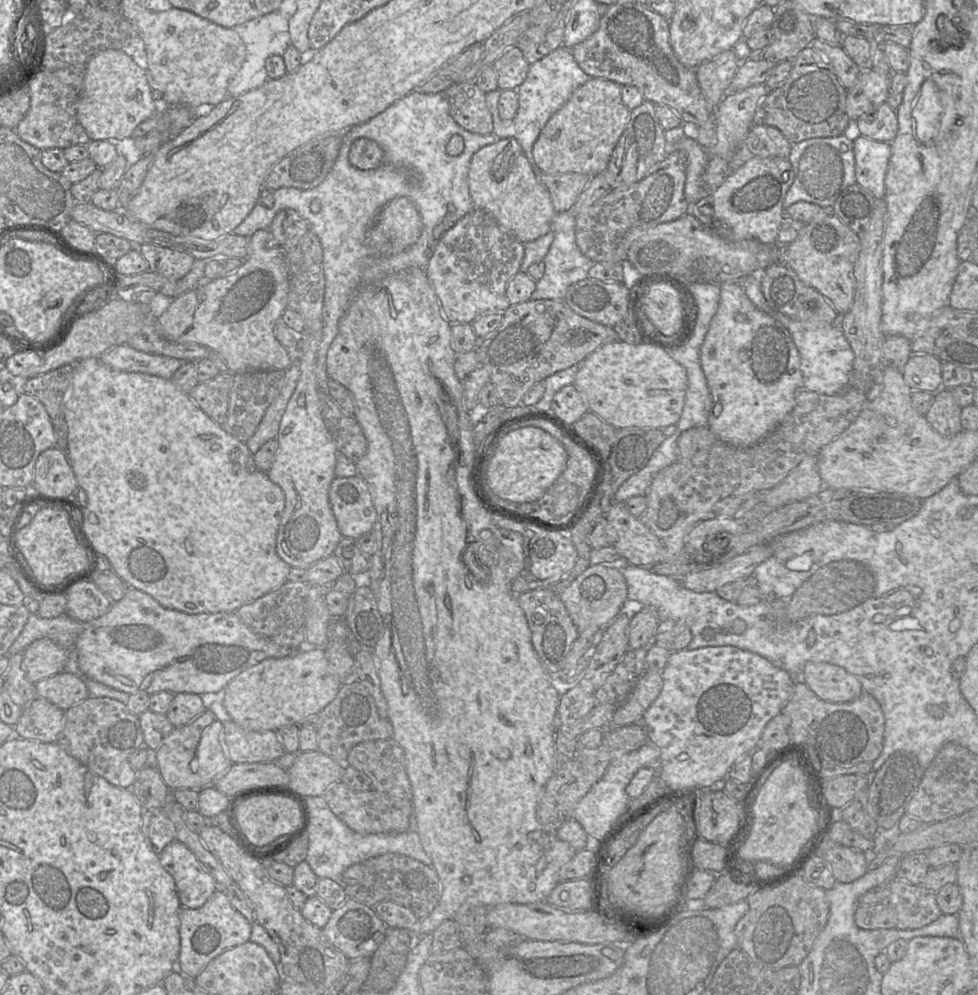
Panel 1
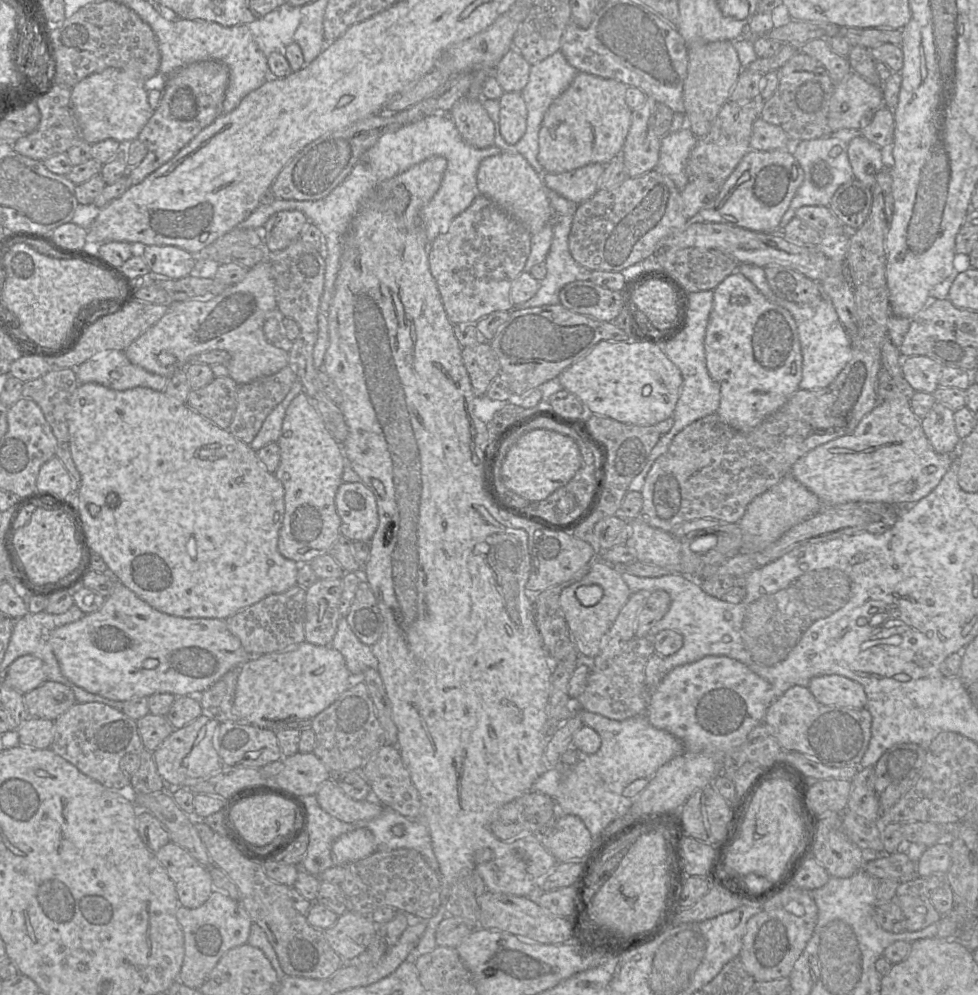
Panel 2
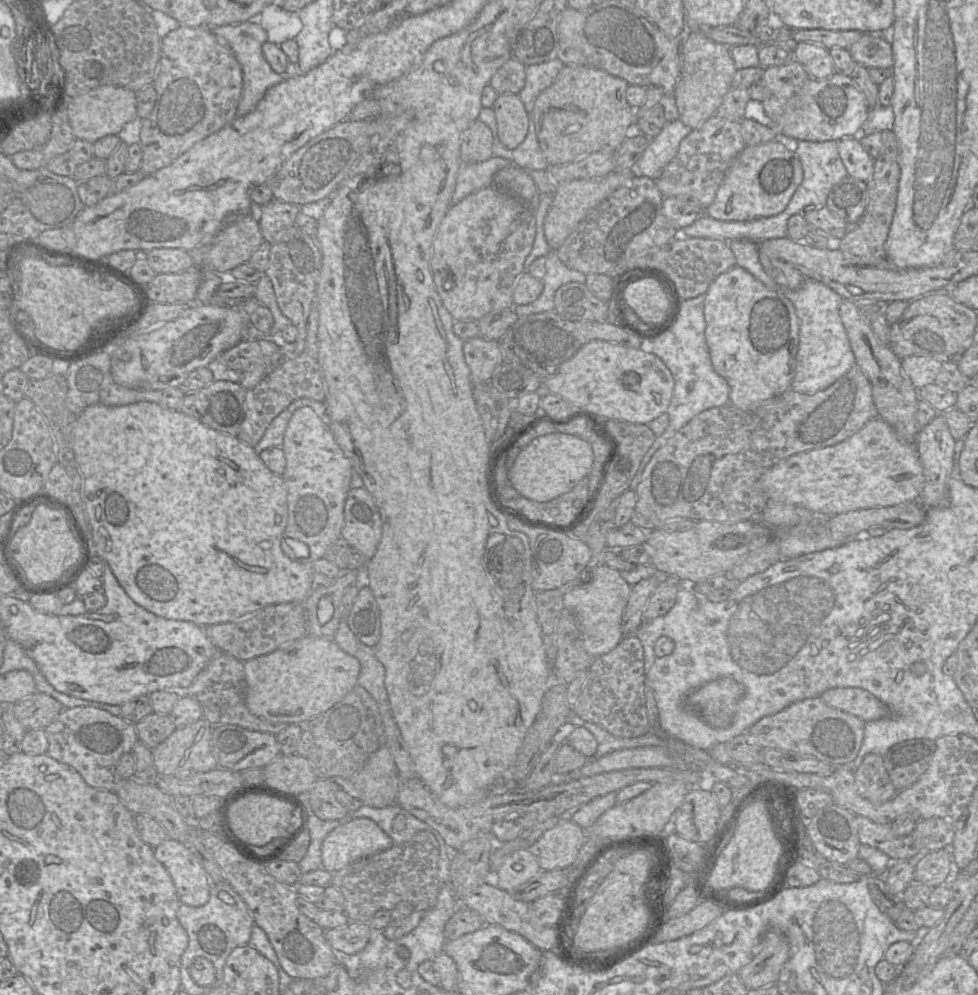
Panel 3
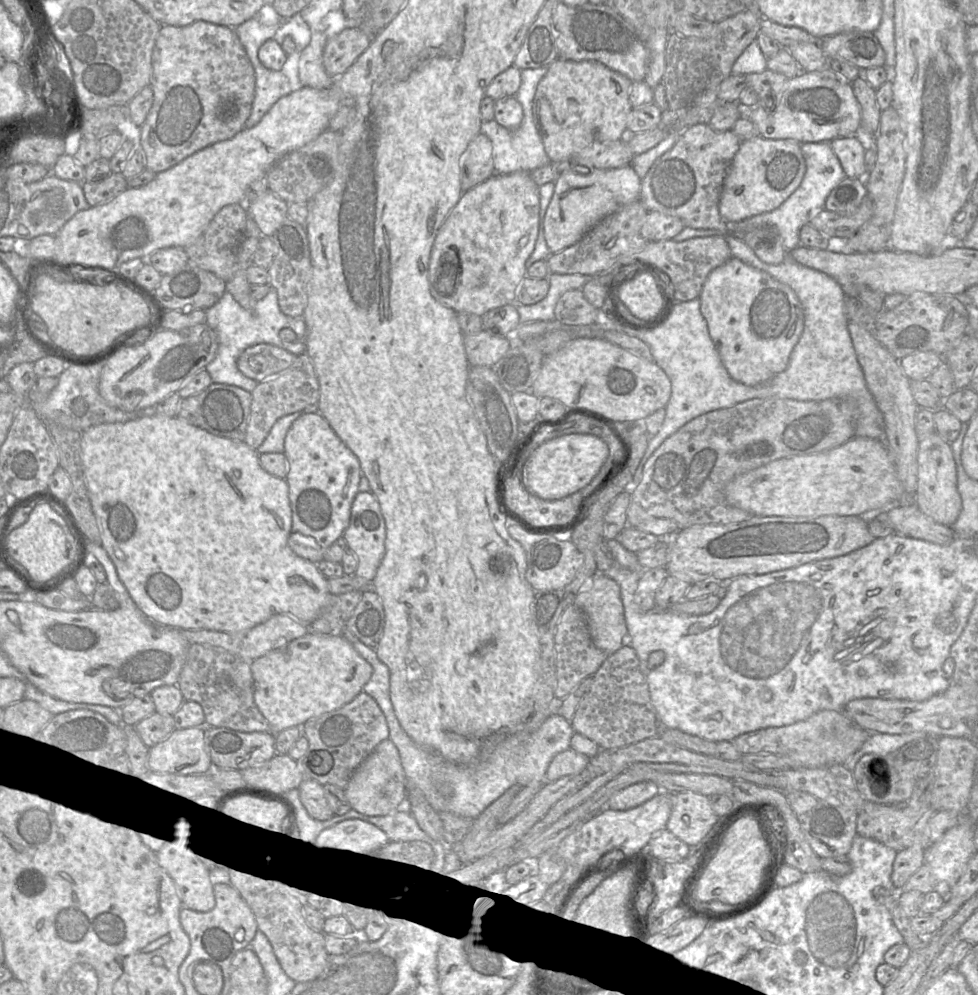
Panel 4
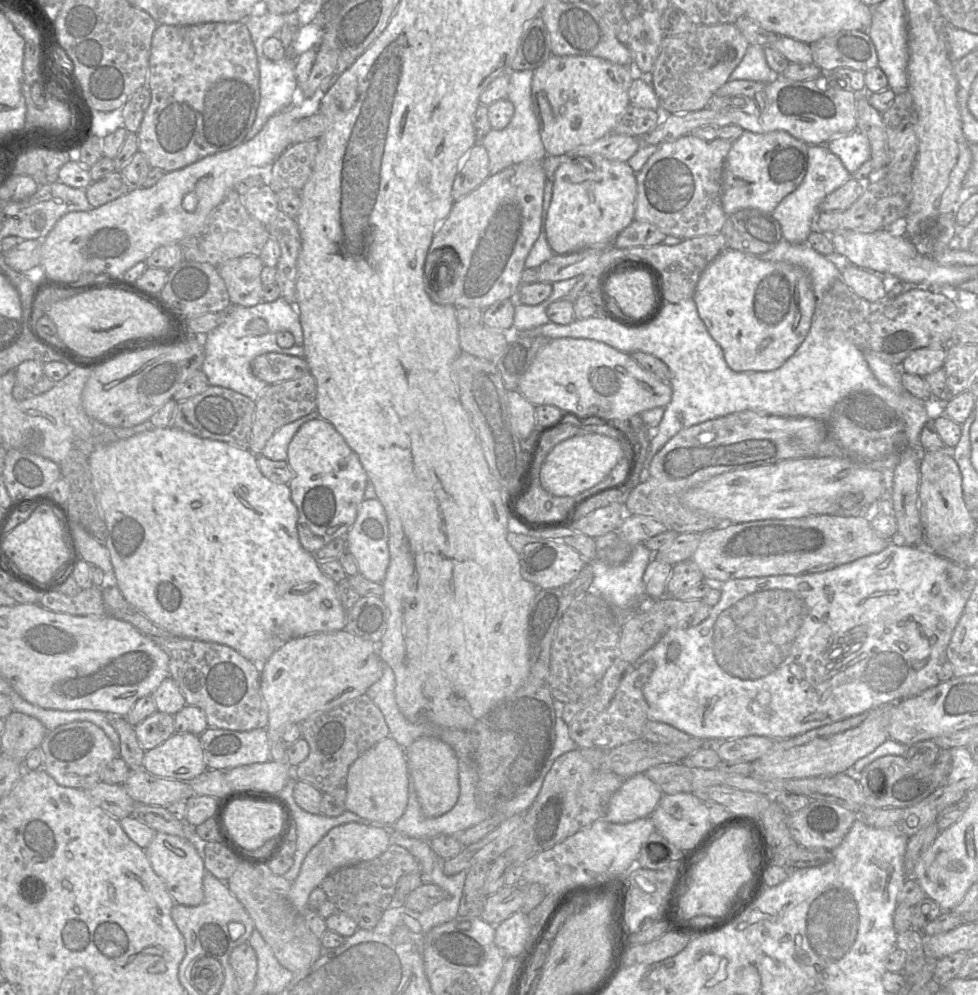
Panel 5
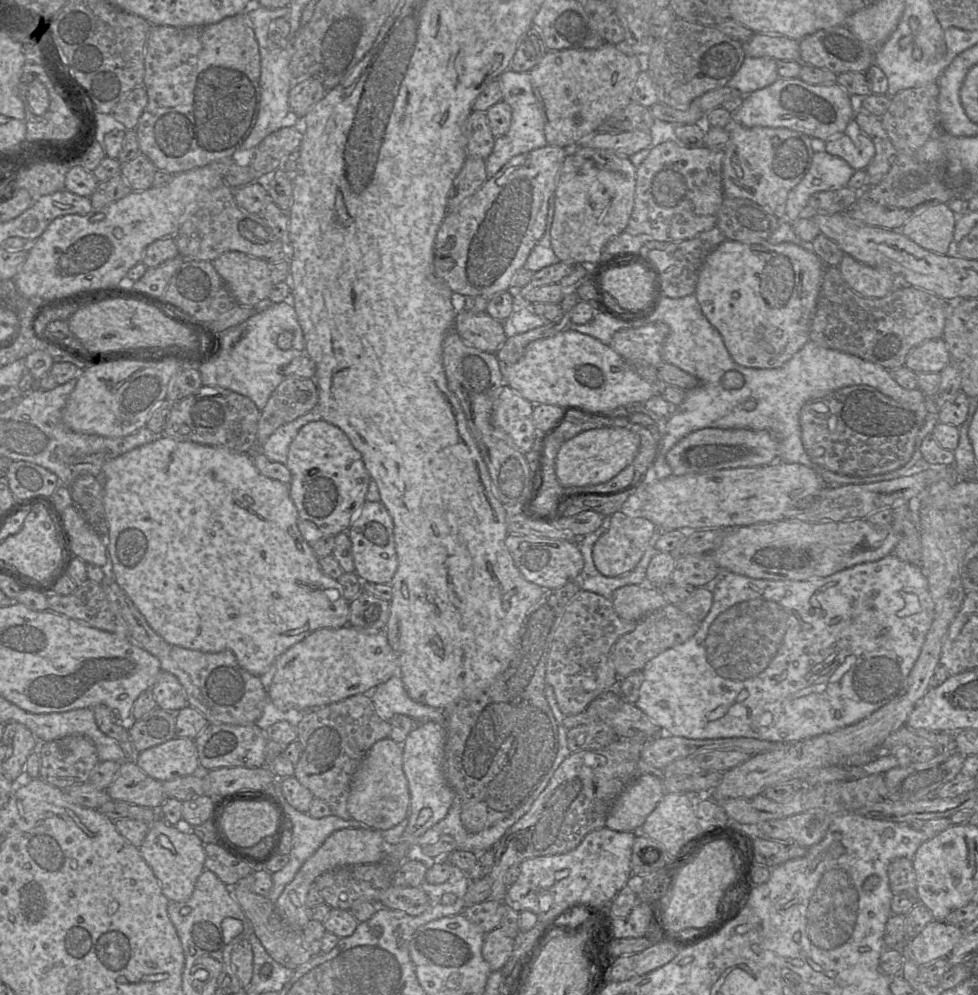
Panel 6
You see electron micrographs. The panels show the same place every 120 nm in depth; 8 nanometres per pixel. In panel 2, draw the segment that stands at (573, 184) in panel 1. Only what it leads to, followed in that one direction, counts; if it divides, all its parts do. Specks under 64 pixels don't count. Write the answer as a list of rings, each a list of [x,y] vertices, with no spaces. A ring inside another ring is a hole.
[[[592,163],[563,173],[544,173],[542,180],[546,188],[553,190],[576,205],[590,199],[598,190],[597,183],[605,165]]]

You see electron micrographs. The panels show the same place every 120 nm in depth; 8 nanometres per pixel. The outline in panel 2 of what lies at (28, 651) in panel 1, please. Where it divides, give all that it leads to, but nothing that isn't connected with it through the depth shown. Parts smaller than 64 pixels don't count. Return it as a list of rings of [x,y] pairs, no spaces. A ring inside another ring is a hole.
[[[23,655],[15,659],[4,673],[2,683],[25,694],[47,680],[47,666],[34,655]]]

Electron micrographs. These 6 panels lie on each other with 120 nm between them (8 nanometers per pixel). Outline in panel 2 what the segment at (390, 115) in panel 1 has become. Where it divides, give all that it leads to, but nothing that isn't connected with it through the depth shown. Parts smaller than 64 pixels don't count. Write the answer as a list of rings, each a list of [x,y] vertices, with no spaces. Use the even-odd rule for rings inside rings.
[[[434,114],[379,138],[361,155],[349,175],[324,198],[319,200],[275,198],[269,205],[258,206],[244,221],[239,223],[238,228],[253,228],[261,230],[262,233],[262,227],[276,212],[298,210],[321,232],[325,242],[325,275],[324,289],[318,309],[318,336],[313,350],[313,362],[317,370],[322,370],[324,356],[329,346],[328,315],[334,295],[335,281],[340,269],[344,236],[364,199],[382,182],[401,174],[413,165],[432,156],[444,157],[447,160],[447,167],[440,187],[421,211],[426,237],[432,243],[439,235],[448,231],[453,219],[468,208],[479,195],[477,172],[481,161],[502,152],[496,145],[484,149],[471,146],[464,140],[449,114]]]

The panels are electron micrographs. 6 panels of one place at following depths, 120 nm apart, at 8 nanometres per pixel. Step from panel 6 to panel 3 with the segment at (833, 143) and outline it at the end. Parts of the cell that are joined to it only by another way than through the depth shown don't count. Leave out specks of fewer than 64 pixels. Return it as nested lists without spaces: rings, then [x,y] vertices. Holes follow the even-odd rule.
[[[855,137],[838,141],[838,152],[848,176],[868,182],[874,172],[874,161]]]

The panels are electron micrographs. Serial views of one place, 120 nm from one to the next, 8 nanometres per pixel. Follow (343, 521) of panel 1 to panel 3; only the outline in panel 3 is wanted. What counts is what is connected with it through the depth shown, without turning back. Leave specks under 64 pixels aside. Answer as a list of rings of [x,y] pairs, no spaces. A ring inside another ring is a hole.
[[[364,487],[351,488],[344,504],[344,526],[341,530],[341,537],[348,542],[350,547],[358,549],[368,561],[374,556],[381,535],[382,521],[373,497]]]

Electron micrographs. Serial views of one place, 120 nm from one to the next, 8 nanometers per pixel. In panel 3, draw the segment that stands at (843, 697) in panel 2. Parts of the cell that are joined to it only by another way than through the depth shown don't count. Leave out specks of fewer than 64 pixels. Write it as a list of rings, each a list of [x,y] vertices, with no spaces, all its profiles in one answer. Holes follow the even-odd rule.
[[[858,687],[832,688],[821,700],[828,706],[852,714],[864,722],[888,717],[890,709],[873,694]]]

